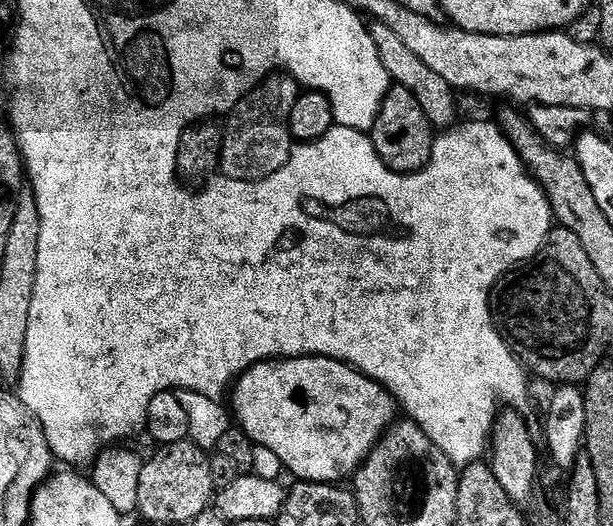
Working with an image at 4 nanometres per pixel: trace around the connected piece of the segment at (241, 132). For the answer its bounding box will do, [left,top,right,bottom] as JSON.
[219,72,301,182]

